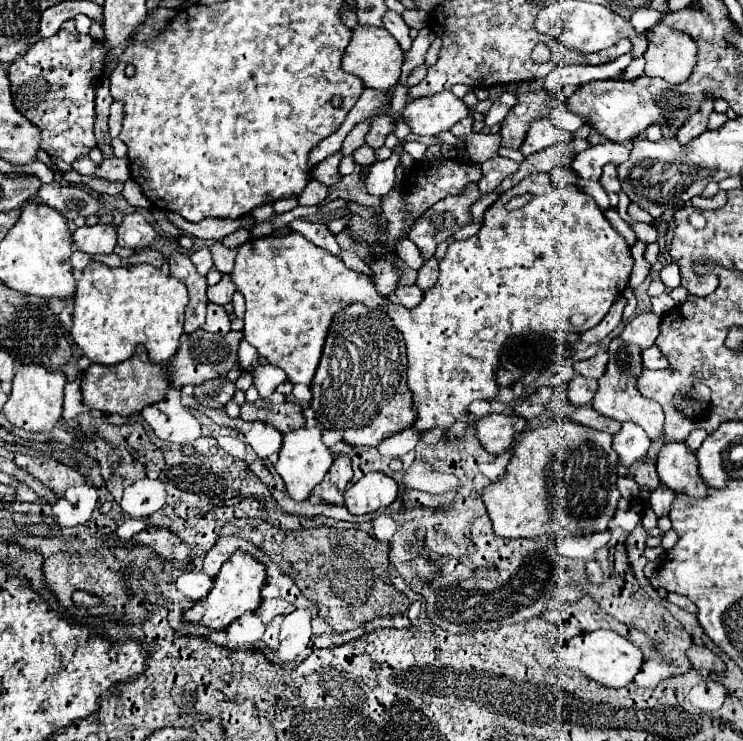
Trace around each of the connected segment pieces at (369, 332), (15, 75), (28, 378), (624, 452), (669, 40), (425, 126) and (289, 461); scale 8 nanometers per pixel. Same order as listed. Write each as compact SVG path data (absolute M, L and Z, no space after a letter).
M351 303L333 317L317 373L311 383L311 391L311 407L317 413L317 423L323 429L341 429L349 445L377 447L383 439L415 423L417 413L413 411L413 395L407 387L407 355L403 335L397 327L393 327L393 321L385 309Z
M69 19L61 25L59 33L49 39L39 39L33 43L27 53L19 59L15 59L7 67L9 83L11 83L11 95L15 107L41 131L41 149L45 149L49 155L59 157L67 165L71 165L77 157L89 155L89 149L93 149L95 135L93 135L93 123L95 123L95 87L103 75L103 57L105 49L99 41L95 41L89 35L81 35L75 29L75 21Z
M21 365L13 377L13 391L9 401L5 403L5 415L7 419L25 431L39 431L47 433L55 427L55 423L61 419L63 411L63 387L67 383L67 377L63 377L63 371L47 371L43 365Z
M623 423L621 431L613 435L613 449L619 453L619 461L625 467L633 467L645 459L651 439L635 423Z
M657 25L649 33L649 47L643 57L645 57L645 75L661 77L669 85L679 85L689 79L697 63L697 45L693 43L691 37L685 37L685 33L677 33L673 29L665 29L663 25Z
M443 91L431 97L421 97L407 101L405 105L405 123L411 133L433 137L439 131L451 129L457 121L469 115L469 109L461 99L451 91Z
M299 427L299 429L293 429L283 435L283 445L281 445L279 461L277 461L275 469L281 475L281 479L285 481L285 487L287 487L287 493L291 495L291 499L305 501L309 497L311 489L325 477L331 463L333 463L333 453L321 441L321 429L319 427L311 427L311 429Z

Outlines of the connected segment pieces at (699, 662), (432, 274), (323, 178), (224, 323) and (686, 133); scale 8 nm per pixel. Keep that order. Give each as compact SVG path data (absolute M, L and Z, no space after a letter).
M691 645L687 649L687 657L691 661L691 665L695 669L707 669L711 673L723 673L725 671L725 663L721 661L721 657L717 657L713 651L709 651L707 647L697 647L697 645Z
M431 257L429 261L425 261L425 265L419 269L419 277L417 277L417 285L427 291L435 285L437 281L437 275L439 275L439 261L435 257Z
M333 153L333 157L327 157L325 161L321 161L321 165L317 165L317 169L313 171L313 177L327 187L337 185L341 181L341 175L337 173L341 157L343 157L341 153Z
M209 303L207 305L207 321L205 321L203 329L211 331L211 333L219 333L219 335L229 333L231 331L231 319L229 319L227 311L221 305Z
M707 99L707 101L699 107L699 111L697 111L695 115L691 115L691 117L687 119L687 123L677 131L677 139L679 139L681 143L689 143L693 137L701 135L701 133L707 129L707 117L709 117L711 111L713 111L713 99Z

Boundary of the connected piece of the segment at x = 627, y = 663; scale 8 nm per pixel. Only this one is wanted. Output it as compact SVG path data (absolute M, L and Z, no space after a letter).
M591 631L591 633L581 633L573 639L567 641L561 661L573 669L583 671L587 677L593 681L607 685L607 687L625 687L633 681L633 677L641 671L645 659L639 647L635 647L631 641L625 637L613 633L613 631Z

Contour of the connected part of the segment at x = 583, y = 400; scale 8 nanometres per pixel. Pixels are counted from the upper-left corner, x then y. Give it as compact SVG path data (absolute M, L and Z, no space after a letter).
M575 375L571 381L569 381L569 391L567 391L567 397L573 405L587 405L591 403L593 395L597 391L597 381L595 379L589 379L589 377L583 377L583 375Z

